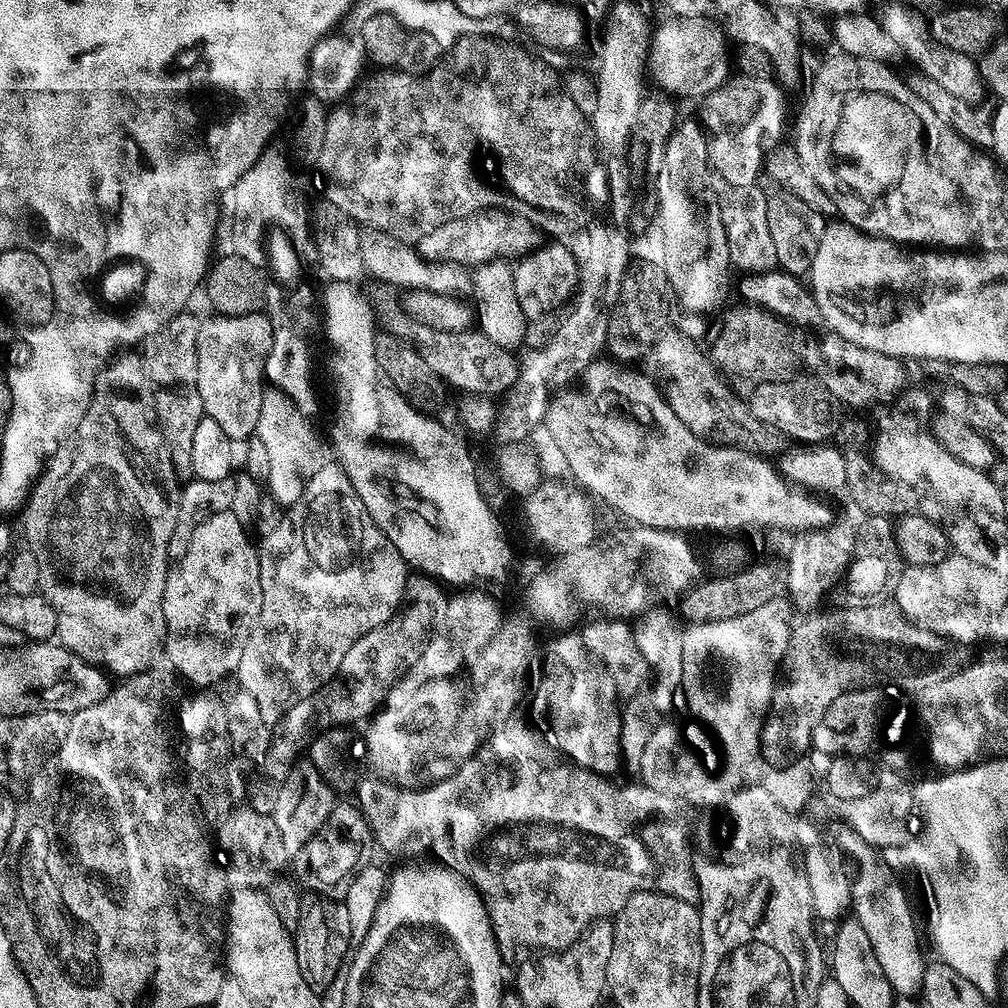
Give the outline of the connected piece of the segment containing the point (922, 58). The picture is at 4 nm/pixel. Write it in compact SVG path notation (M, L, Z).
M888 4L878 13L878 21L882 30L894 38L905 57L909 56L916 68L936 84L942 86L949 94L964 100L973 106L986 96L986 85L980 75L977 61L966 53L958 53L948 49L944 44L936 44L929 32L929 21L919 16L912 8L904 4Z

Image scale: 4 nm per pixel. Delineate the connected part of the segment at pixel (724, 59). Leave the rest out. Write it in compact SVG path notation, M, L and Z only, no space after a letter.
M672 16L655 25L650 47L646 52L646 68L652 80L669 97L703 98L729 83L730 47L717 21L689 16Z

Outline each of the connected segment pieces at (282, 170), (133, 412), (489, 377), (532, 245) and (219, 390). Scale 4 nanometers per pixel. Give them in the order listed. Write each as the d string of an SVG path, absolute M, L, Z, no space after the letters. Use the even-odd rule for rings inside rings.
M275 146L269 147L254 162L254 166L250 166L246 174L242 174L242 178L234 182L230 190L230 196L232 196L231 251L254 265L259 265L265 259L266 229L269 226L283 228L293 248L297 250L303 250L306 246L308 248L310 244L309 209L306 204L304 208L299 194L292 189L292 172L288 169L290 160L283 151L281 152Z
M124 354L119 358L113 359L109 363L108 367L100 373L100 377L96 379L96 390L92 394L92 401L90 406L86 410L86 414L82 418L82 422L76 428L76 433L73 434L68 440L64 441L64 445L61 446L51 460L48 461L43 472L39 473L38 479L32 486L31 492L28 493L28 499L22 509L22 515L24 515L24 544L26 548L32 552L34 558L37 559L38 564L38 592L39 595L44 597L46 602L50 602L50 606L54 610L56 615L56 636L59 643L63 647L68 648L78 659L82 659L87 664L91 664L93 667L103 670L105 673L111 674L113 677L124 676L120 678L132 678L128 676L136 676L139 672L144 672L152 663L156 660L156 655L161 655L164 646L164 615L162 614L162 594L164 593L164 587L166 586L166 578L168 577L168 570L170 567L170 559L168 560L168 547L172 544L172 535L178 532L178 525L180 522L180 493L182 491L181 481L176 475L174 466L170 462L170 454L168 453L168 447L164 445L164 439L160 433L160 425L156 422L156 396L154 395L153 385L150 383L148 376L144 373L144 366L139 355L128 356L132 354Z
M436 332L436 345L429 352L423 353L426 366L449 389L457 388L457 393L503 397L516 380L517 357L509 349L488 340L483 334L468 335Z
M487 210L461 220L446 222L446 226L438 226L438 230L426 234L426 238L422 238L414 247L420 259L427 263L439 266L463 266L472 270L492 261L512 262L517 258L523 258L541 247L540 239L542 239L540 229L526 218L515 216L509 211Z
M263 311L241 316L221 316L201 319L198 330L198 378L196 379L195 395L202 398L204 415L214 418L218 427L234 442L244 442L255 433L261 413L262 398L266 389L264 367L272 344L272 326Z

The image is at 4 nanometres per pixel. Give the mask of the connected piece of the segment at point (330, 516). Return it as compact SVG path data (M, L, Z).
M325 462L310 478L302 496L285 511L282 522L278 522L278 530L259 541L258 555L262 610L234 676L253 700L251 703L262 716L262 722L271 726L279 724L290 706L302 702L302 698L314 694L336 677L346 650L358 638L396 615L406 596L410 568L400 549L385 538L384 531L370 518L350 478L346 478L335 462Z

